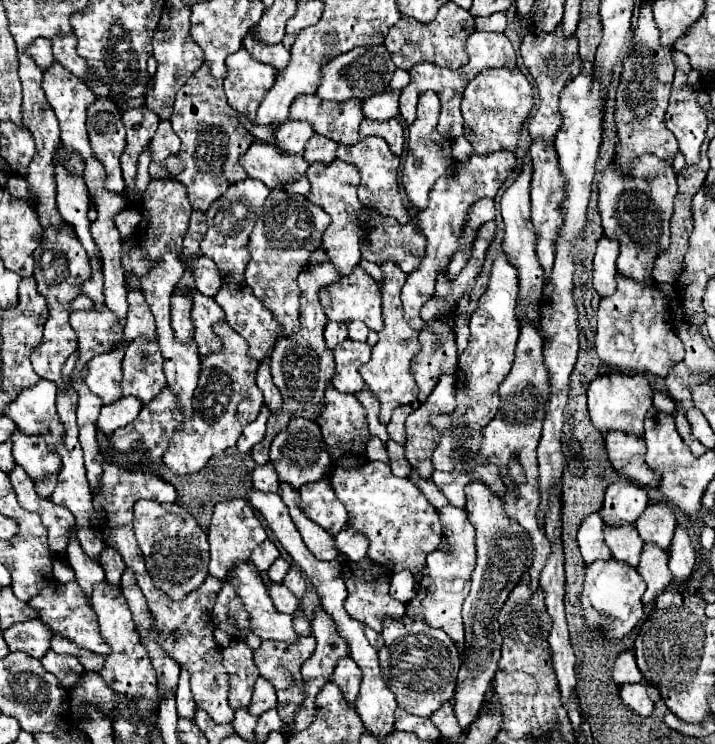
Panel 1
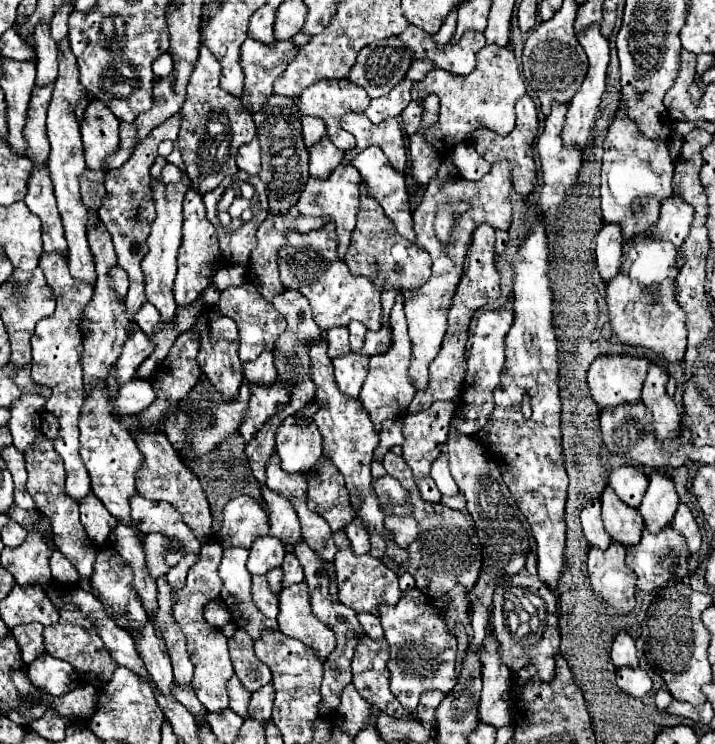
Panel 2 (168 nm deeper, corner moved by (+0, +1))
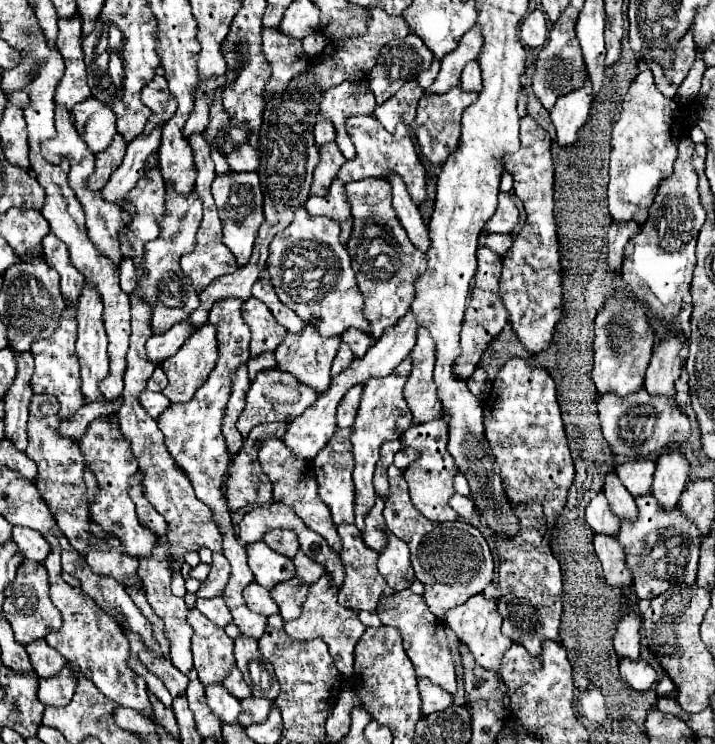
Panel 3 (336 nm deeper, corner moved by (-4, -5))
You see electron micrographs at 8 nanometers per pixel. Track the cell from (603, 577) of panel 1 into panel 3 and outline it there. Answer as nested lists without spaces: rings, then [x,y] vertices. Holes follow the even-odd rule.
[[[602,533],[594,535],[594,549],[602,563],[604,577],[610,587],[626,589],[632,583],[632,575],[626,567],[626,555],[616,537],[606,537]]]

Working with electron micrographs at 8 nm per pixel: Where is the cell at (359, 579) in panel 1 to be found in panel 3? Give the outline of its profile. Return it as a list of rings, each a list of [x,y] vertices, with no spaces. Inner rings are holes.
[[[342,523],[342,525],[338,525],[338,535],[342,539],[340,557],[342,557],[344,567],[346,567],[346,577],[344,577],[344,583],[342,583],[340,591],[338,591],[338,601],[342,601],[344,607],[354,609],[354,611],[376,611],[376,605],[378,605],[380,597],[394,593],[386,585],[386,579],[376,569],[378,553],[372,551],[370,547],[366,547],[366,543],[362,539],[362,533],[356,529],[354,523]]]

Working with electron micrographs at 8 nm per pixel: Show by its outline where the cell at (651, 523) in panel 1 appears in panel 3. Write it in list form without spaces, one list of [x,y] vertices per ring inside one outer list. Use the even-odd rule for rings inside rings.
[[[670,451],[658,457],[652,493],[664,509],[674,509],[678,505],[688,475],[690,475],[690,463],[684,453]]]

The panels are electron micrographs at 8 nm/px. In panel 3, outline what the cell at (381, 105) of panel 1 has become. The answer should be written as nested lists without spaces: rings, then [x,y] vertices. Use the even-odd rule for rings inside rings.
[[[410,81],[410,83],[402,85],[402,89],[394,97],[390,97],[390,101],[384,101],[382,105],[378,105],[374,111],[374,117],[390,133],[394,133],[394,127],[398,123],[410,125],[414,121],[416,107],[418,107],[418,101],[422,99],[422,95],[424,95],[422,87],[416,81]]]

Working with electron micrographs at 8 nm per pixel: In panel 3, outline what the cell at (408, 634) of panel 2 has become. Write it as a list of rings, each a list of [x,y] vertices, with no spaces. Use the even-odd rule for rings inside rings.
[[[410,589],[394,593],[390,597],[380,597],[376,613],[380,617],[380,621],[384,625],[392,625],[398,627],[402,637],[404,637],[404,649],[406,655],[410,657],[414,669],[416,669],[416,677],[426,677],[430,681],[434,681],[436,685],[440,685],[444,691],[448,693],[456,693],[456,671],[454,671],[454,661],[450,655],[450,649],[446,645],[446,635],[444,635],[444,623],[438,621],[422,595],[414,595]]]

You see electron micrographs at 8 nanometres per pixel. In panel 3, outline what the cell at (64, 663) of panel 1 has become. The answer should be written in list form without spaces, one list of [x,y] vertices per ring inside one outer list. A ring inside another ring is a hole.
[[[66,667],[58,677],[52,679],[40,679],[40,689],[38,689],[38,699],[46,707],[60,707],[68,705],[74,693],[74,677],[70,673],[70,667]]]

